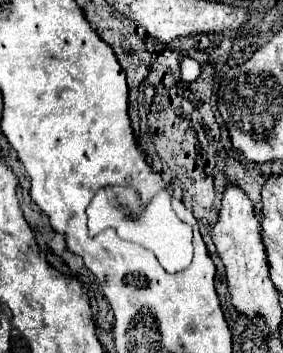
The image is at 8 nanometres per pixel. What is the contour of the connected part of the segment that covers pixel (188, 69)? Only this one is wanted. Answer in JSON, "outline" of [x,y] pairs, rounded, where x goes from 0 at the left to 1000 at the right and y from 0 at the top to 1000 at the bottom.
{"outline":[[[650,159],[636,170],[636,198],[643,198],[643,227],[650,232],[686,232],[700,215],[707,215],[707,176],[671,164],[671,159]]]}

